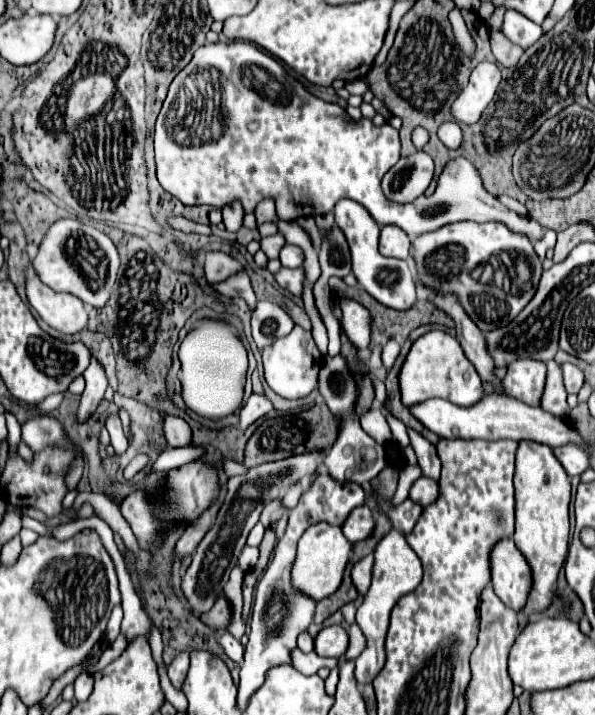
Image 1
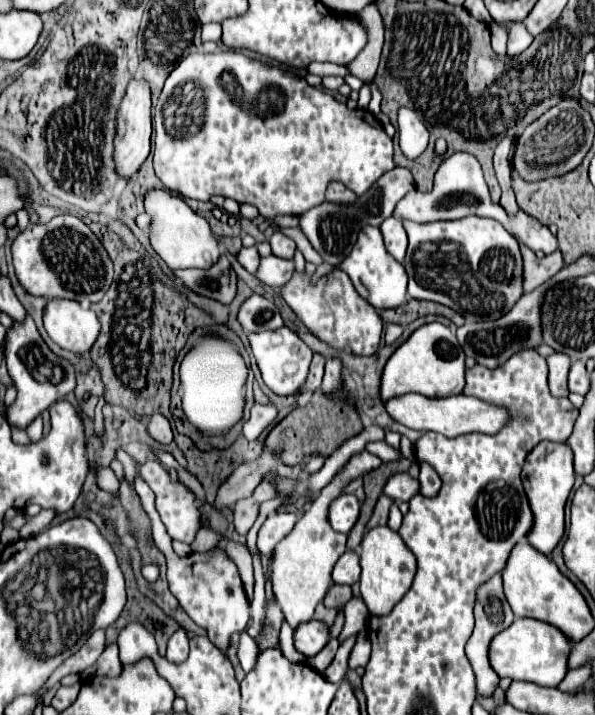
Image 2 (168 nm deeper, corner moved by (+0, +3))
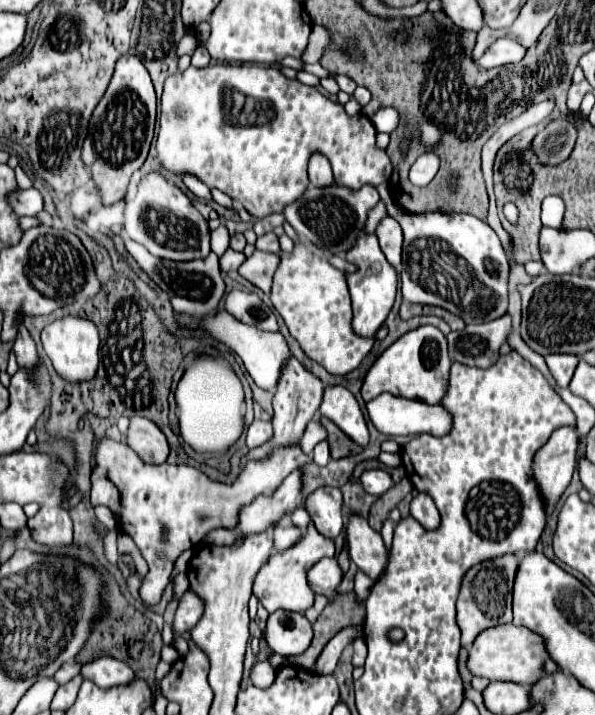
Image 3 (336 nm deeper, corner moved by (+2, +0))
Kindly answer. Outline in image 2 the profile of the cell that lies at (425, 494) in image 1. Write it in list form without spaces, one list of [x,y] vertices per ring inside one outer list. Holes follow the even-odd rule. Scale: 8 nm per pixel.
[[[395,473],[387,479],[383,493],[395,501],[409,501],[419,491],[419,481],[411,479],[407,473]]]

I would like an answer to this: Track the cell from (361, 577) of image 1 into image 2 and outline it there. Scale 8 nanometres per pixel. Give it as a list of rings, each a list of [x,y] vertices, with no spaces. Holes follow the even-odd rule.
[[[345,551],[341,559],[333,567],[333,583],[337,585],[353,585],[359,581],[361,567],[359,567],[359,555],[355,551]]]

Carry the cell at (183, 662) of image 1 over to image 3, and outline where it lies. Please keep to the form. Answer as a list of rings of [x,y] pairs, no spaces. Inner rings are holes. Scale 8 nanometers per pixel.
[[[187,590],[183,594],[183,598],[179,600],[175,618],[173,618],[173,640],[175,636],[181,636],[183,632],[189,632],[201,618],[203,614],[203,602],[199,602],[199,598],[195,598],[195,594],[191,590]]]

